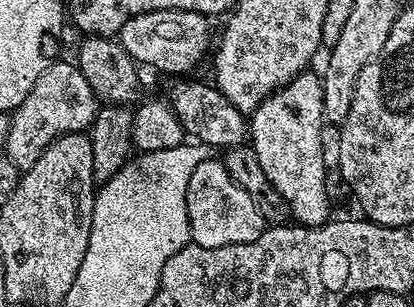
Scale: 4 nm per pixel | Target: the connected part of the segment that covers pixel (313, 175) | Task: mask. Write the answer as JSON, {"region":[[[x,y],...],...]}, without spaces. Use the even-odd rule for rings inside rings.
{"region":[[[313,71],[299,72],[249,115],[249,145],[257,153],[265,177],[285,201],[290,218],[300,227],[319,227],[333,215],[323,160],[323,81]]]}

